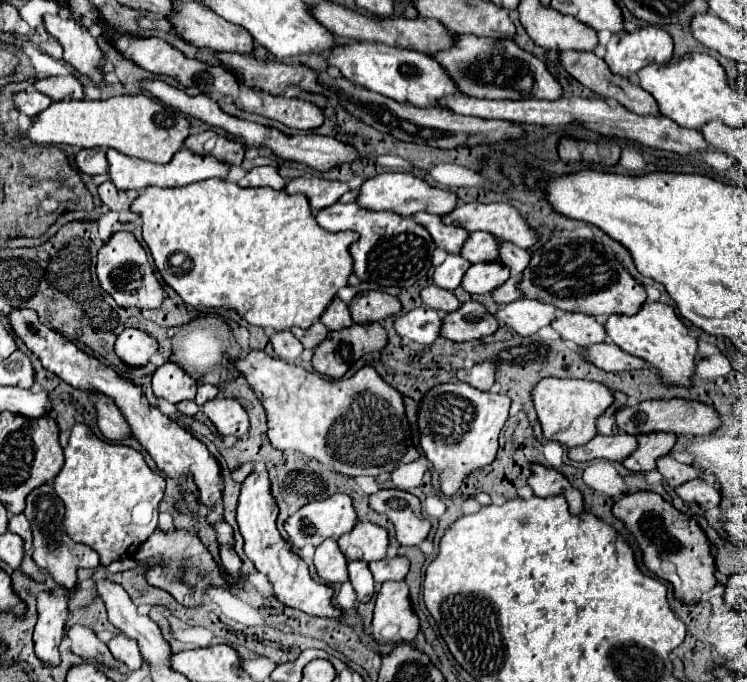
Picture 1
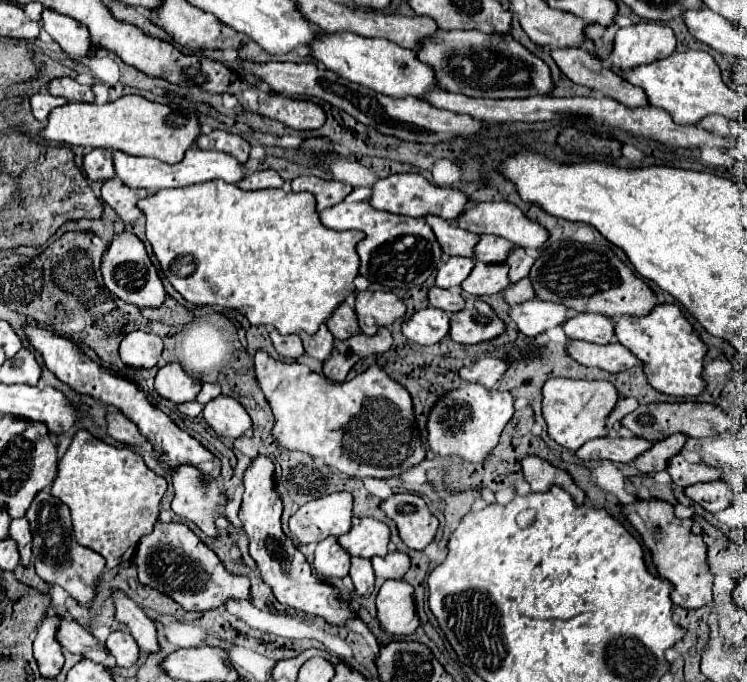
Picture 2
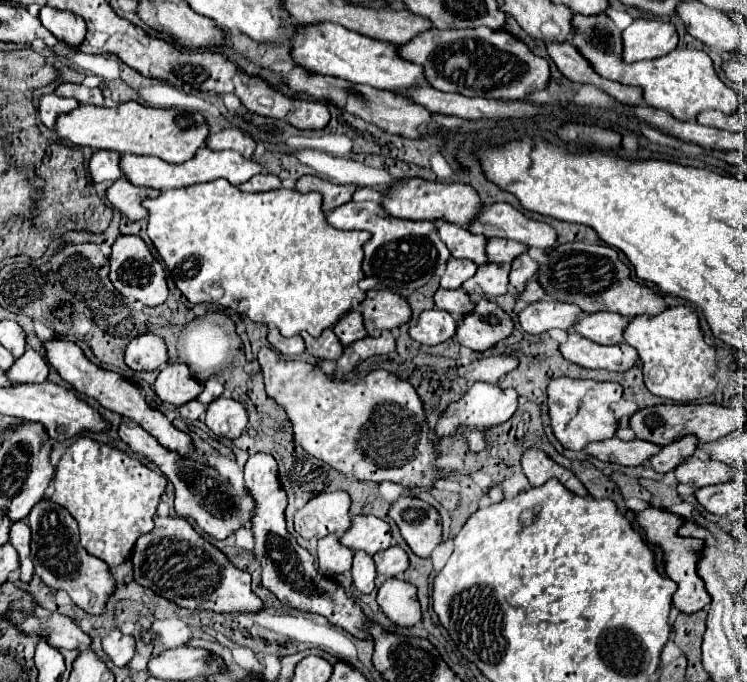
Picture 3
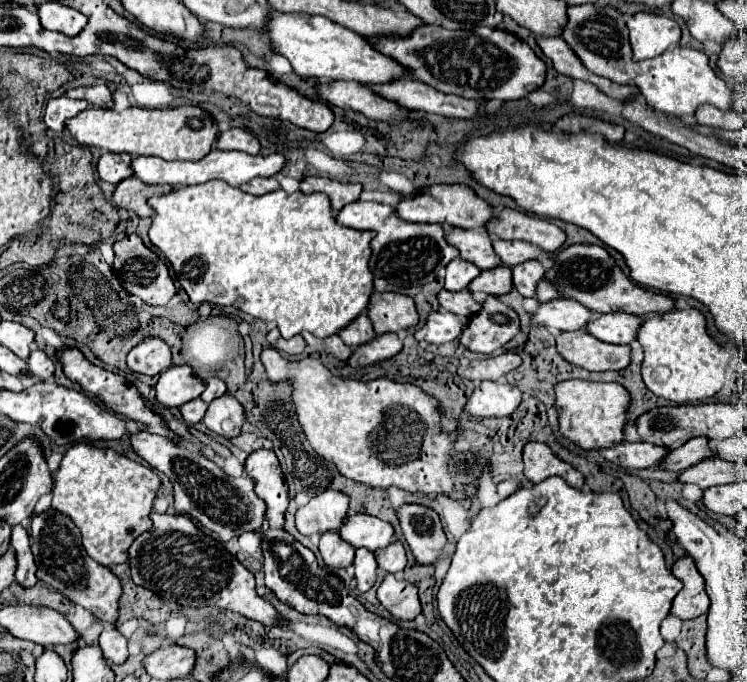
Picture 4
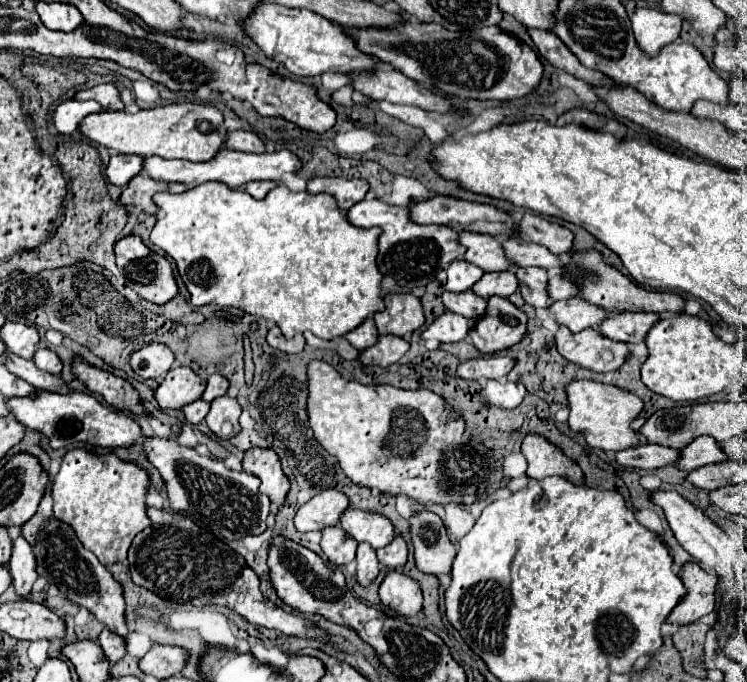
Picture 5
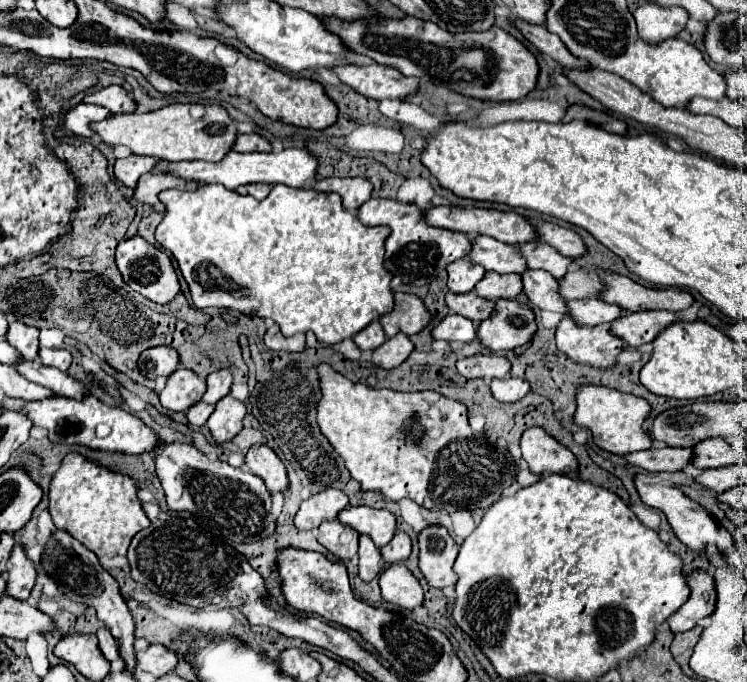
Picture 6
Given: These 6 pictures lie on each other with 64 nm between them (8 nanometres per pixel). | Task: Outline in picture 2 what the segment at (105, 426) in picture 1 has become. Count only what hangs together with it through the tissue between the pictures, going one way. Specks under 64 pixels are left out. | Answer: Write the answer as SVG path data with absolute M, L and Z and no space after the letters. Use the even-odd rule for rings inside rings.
M114 412L114 414L108 414L108 432L112 438L124 442L124 444L130 444L130 446L142 446L142 444L148 444L148 440L140 434L138 426L130 420L126 420L120 412Z

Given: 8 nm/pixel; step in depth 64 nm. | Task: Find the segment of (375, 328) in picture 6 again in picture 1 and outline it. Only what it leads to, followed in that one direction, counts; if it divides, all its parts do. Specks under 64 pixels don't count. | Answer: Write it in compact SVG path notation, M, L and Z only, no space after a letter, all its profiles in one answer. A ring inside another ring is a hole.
M334 298L332 304L328 306L328 310L322 314L320 322L328 328L328 330L342 330L346 326L352 326L352 318L350 318L350 310L348 306L340 300L340 298Z

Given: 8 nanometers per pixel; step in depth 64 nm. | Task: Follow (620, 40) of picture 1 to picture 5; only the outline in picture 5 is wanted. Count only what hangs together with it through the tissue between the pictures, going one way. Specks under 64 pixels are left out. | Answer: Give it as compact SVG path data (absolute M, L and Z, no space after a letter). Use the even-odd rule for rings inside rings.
M638 8L632 14L632 30L646 54L658 54L662 46L678 40L682 16L668 14L656 8Z

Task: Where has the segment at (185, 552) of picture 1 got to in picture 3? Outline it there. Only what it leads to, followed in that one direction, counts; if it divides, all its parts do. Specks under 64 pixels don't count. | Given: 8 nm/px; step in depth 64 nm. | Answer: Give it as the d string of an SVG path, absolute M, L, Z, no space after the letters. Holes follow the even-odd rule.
M154 516L154 530L140 536L132 548L134 580L156 594L190 610L242 612L264 610L262 600L250 590L250 574L236 568L226 554L202 538L188 520L180 516Z

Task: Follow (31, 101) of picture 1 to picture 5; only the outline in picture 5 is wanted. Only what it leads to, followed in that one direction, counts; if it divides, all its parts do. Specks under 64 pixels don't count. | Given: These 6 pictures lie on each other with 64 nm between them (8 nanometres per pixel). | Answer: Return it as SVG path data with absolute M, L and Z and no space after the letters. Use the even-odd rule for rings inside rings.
M66 100L66 102L58 104L54 110L54 126L60 134L80 132L78 126L80 126L82 118L86 118L86 114L94 114L94 112L102 112L102 106L98 106L98 102L94 102L94 100L88 100L88 102Z

